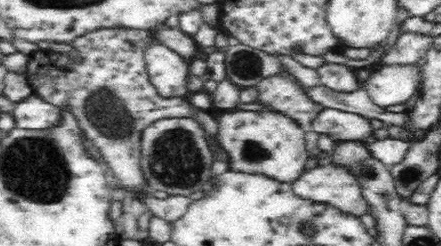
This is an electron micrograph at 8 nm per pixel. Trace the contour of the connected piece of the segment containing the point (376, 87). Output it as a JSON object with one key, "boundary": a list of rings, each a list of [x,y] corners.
{"boundary":[[[420,66],[384,67],[371,73],[360,83],[374,104],[379,107],[405,104],[420,86]]]}

